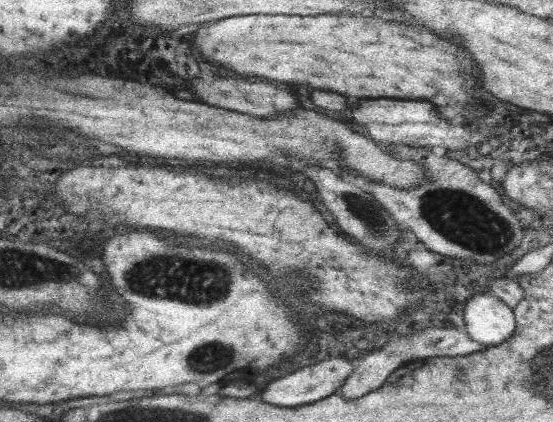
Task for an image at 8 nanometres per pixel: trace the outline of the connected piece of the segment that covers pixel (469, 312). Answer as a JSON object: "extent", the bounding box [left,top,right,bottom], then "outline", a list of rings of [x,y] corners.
{"extent":[463,293,517,347],"outline":[[[491,293],[471,296],[463,317],[471,339],[489,347],[505,342],[517,329],[514,309]]]}

